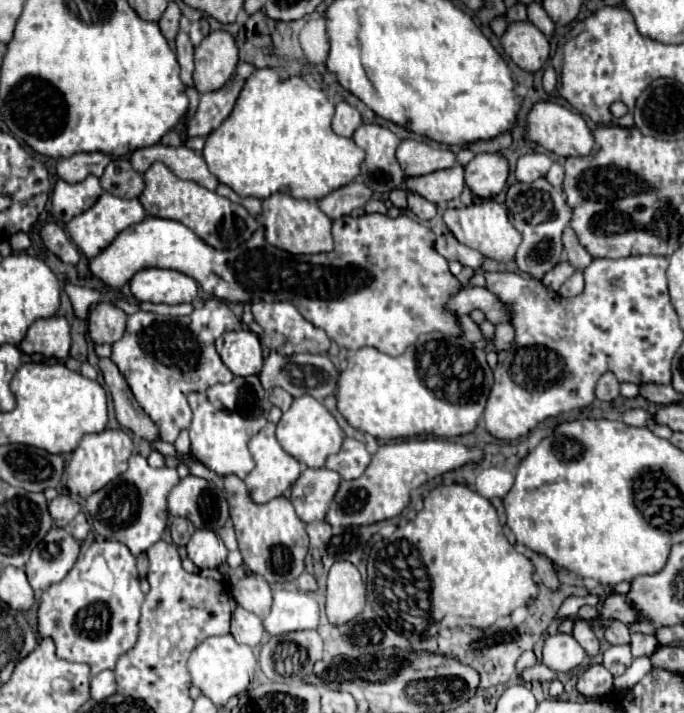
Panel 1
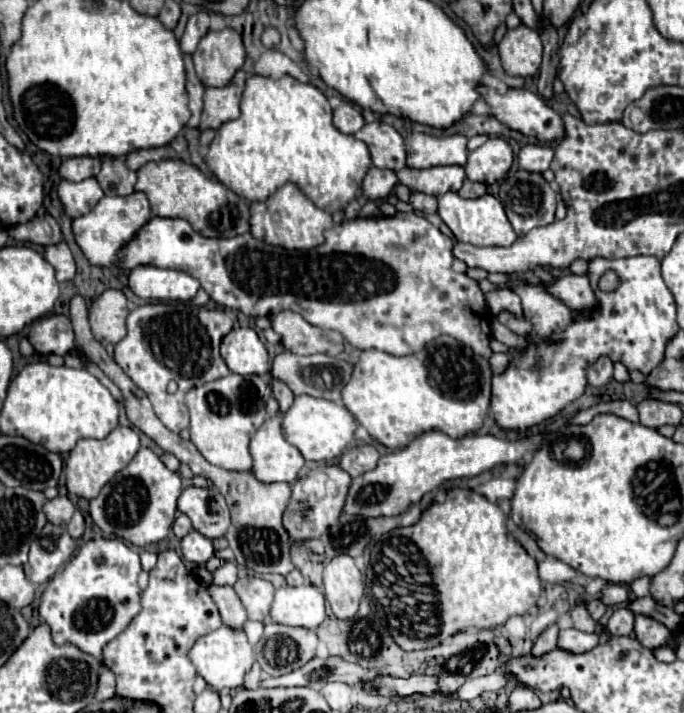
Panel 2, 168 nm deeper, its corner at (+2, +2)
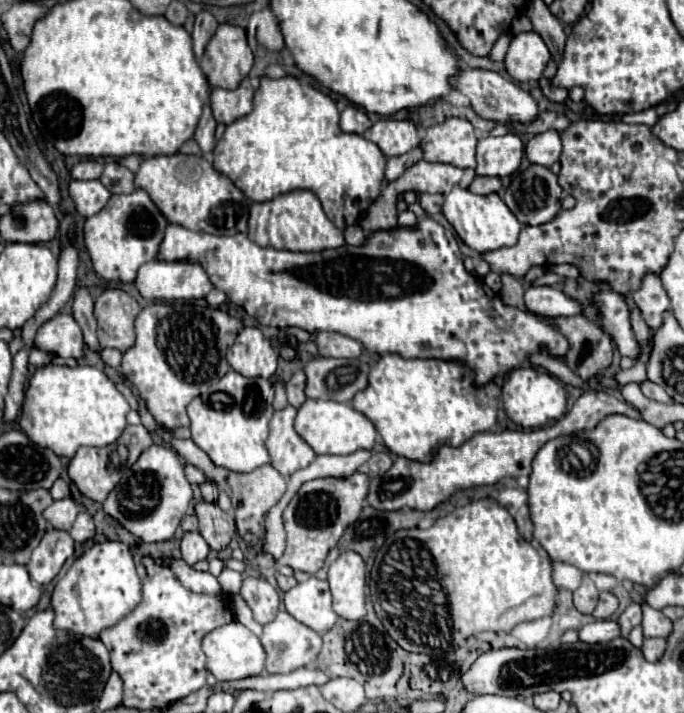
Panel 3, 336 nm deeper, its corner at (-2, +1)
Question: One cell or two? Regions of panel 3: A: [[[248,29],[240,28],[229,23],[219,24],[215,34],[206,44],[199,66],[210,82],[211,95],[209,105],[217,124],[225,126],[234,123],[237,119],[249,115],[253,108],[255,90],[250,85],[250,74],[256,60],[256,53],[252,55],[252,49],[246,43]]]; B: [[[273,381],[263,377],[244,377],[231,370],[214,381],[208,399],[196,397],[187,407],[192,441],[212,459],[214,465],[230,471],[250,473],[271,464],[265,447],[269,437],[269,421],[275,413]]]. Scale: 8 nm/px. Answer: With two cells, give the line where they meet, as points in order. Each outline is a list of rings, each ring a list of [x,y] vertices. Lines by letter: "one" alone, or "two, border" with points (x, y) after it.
A: two, border (249, 77), (245, 77), (236, 88), (211, 88)
B: one

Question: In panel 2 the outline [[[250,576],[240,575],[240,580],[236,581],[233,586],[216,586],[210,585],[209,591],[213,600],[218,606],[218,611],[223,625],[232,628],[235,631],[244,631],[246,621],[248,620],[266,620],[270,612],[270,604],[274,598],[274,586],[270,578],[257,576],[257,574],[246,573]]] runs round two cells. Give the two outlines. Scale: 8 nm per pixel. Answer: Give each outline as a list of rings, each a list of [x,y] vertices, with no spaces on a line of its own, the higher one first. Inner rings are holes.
[[[246,573],[250,576],[240,575],[233,588],[238,594],[244,609],[246,609],[248,620],[266,620],[270,612],[270,604],[274,598],[274,586],[270,578],[257,576],[257,574]]]
[[[210,585],[209,591],[218,606],[223,625],[235,631],[244,631],[247,612],[233,586]]]

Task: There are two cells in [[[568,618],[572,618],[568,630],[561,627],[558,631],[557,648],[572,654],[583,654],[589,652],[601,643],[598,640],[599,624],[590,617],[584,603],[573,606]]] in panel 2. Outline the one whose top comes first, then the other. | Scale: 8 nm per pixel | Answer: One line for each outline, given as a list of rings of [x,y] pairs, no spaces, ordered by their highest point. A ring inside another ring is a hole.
[[[585,602],[573,606],[573,609],[568,614],[568,618],[572,618],[571,626],[580,632],[591,634],[599,630],[596,629],[599,627],[599,624],[590,617]]]
[[[568,625],[568,630],[561,627],[558,631],[557,648],[572,654],[583,654],[601,643],[601,640],[598,640],[598,635],[598,632],[591,634],[580,632],[571,625]]]

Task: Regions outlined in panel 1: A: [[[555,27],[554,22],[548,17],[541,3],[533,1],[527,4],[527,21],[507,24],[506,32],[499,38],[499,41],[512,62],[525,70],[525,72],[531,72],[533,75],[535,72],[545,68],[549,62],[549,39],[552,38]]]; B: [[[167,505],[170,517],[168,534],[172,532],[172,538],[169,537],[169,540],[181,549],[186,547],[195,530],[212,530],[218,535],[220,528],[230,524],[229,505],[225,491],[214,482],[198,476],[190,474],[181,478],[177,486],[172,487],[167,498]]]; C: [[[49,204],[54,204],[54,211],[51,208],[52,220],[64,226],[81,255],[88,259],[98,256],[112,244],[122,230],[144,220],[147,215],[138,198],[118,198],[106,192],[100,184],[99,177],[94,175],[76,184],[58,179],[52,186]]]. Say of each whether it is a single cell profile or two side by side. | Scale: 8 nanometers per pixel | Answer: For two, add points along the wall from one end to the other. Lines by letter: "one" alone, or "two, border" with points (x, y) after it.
A: two, border (527, 21), (531, 21), (548, 39)
B: two, border (170, 518), (172, 516), (185, 517), (196, 529)
C: two, border (104, 190), (89, 208), (72, 217), (64, 226)

